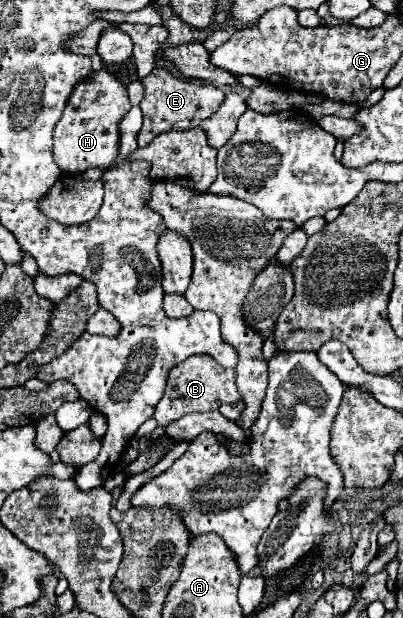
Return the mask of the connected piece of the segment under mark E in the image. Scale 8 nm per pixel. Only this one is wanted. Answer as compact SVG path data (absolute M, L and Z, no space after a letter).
M155 68L145 80L141 80L143 88L145 88L145 98L141 102L141 110L143 110L143 128L139 132L139 146L147 146L153 136L159 136L161 132L169 132L169 130L189 130L199 126L203 120L211 118L217 108L221 106L221 102L225 100L225 92L217 86L201 86L201 84L193 84L183 76L173 76L169 70L165 68Z

